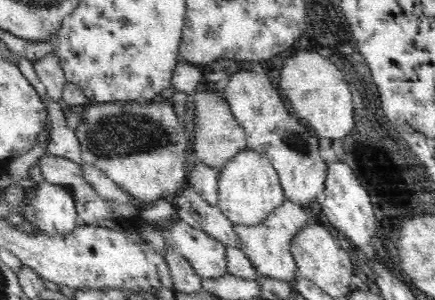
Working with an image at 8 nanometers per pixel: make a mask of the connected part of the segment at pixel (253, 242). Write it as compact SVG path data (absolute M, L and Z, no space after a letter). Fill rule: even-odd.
M285 198L264 223L255 226L236 225L235 228L245 243L245 254L253 261L260 276L293 283L298 273L297 261L291 252L293 240L303 228L316 222L315 215L307 205L293 203L291 199Z

